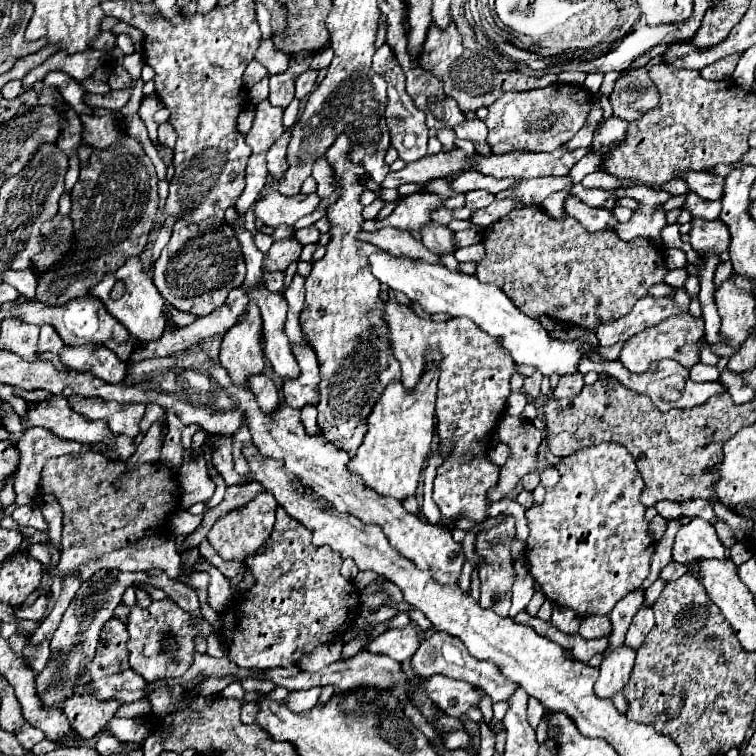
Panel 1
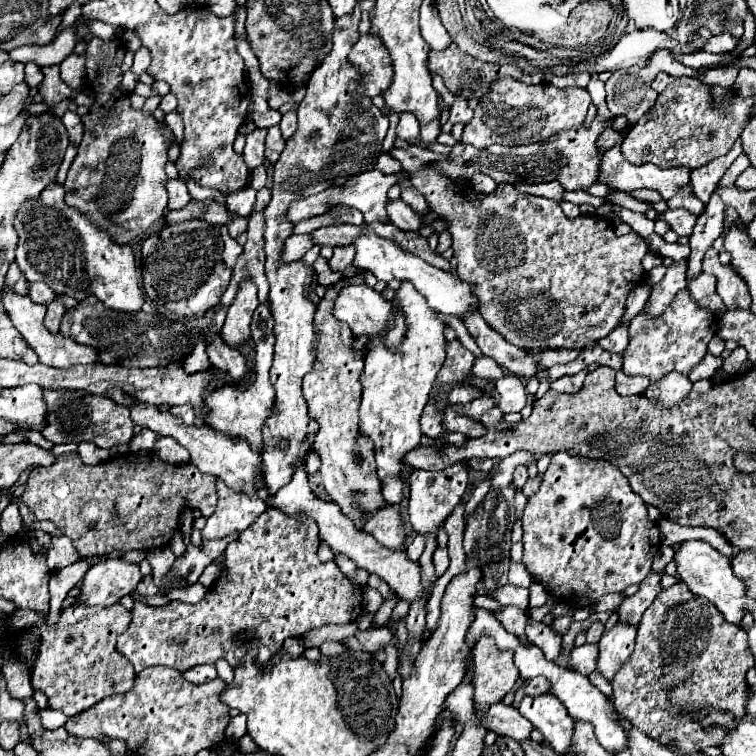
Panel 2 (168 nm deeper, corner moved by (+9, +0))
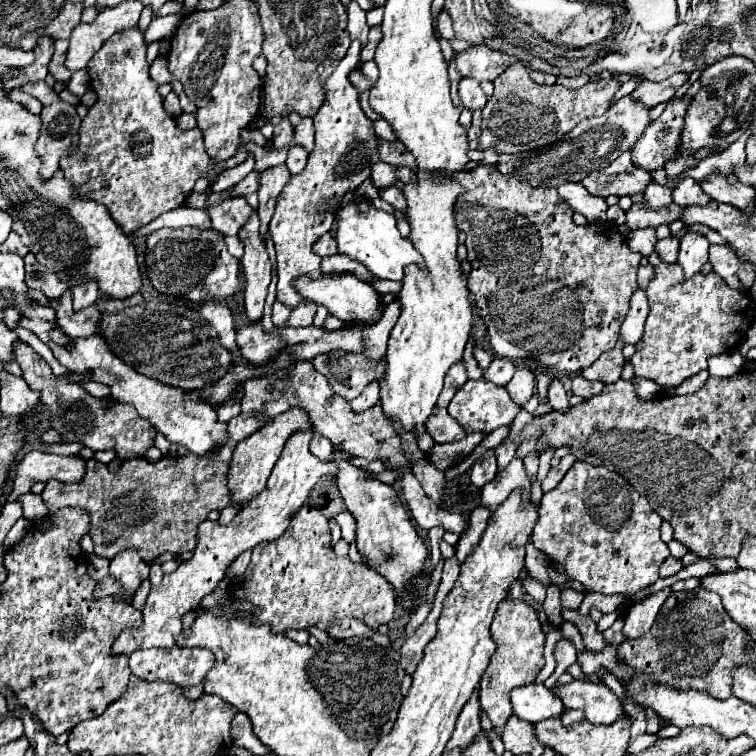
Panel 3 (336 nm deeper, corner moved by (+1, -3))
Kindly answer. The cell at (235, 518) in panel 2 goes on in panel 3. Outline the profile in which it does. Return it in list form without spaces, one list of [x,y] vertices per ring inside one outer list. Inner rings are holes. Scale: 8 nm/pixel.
[[[292,407],[290,411],[274,417],[264,429],[252,433],[250,437],[242,439],[236,445],[232,465],[230,465],[230,477],[228,477],[228,487],[234,493],[232,503],[238,503],[238,507],[242,509],[246,503],[250,503],[258,493],[262,493],[266,489],[266,481],[270,477],[270,471],[274,469],[274,463],[282,455],[282,447],[286,445],[286,439],[290,439],[290,435],[294,431],[300,431],[302,427],[306,427],[306,431],[312,431],[310,415],[306,415],[306,411],[302,411],[298,407]]]

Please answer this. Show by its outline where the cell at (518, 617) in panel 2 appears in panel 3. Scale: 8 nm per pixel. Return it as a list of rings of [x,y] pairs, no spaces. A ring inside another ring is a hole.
[[[504,599],[494,615],[492,621],[492,639],[496,643],[496,653],[486,667],[482,681],[480,681],[480,705],[488,713],[490,721],[494,723],[494,731],[500,735],[506,719],[512,715],[510,705],[510,691],[518,685],[530,685],[536,681],[540,669],[544,667],[544,631],[538,621],[536,611],[524,601],[510,601]]]

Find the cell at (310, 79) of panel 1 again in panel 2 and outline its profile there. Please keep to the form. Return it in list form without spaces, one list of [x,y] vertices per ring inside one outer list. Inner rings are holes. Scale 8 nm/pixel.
[[[296,108],[288,110],[284,116],[282,116],[282,122],[280,122],[280,130],[282,130],[282,136],[284,140],[296,132]]]

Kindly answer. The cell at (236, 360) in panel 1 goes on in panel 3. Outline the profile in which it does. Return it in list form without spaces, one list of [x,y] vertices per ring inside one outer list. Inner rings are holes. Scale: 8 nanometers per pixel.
[[[256,211],[248,219],[248,223],[240,229],[238,239],[244,245],[244,257],[242,257],[242,269],[246,275],[246,289],[244,289],[244,307],[248,319],[262,317],[264,301],[268,295],[268,285],[272,281],[272,265],[270,257],[266,253],[266,247],[260,237],[260,221]]]

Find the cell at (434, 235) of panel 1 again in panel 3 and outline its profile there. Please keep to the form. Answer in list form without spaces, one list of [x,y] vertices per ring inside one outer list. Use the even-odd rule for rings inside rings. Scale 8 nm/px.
[[[396,185],[386,187],[386,189],[380,189],[380,197],[382,197],[384,201],[388,201],[388,203],[390,203],[394,209],[406,211],[406,199],[404,199],[402,191],[400,191]]]

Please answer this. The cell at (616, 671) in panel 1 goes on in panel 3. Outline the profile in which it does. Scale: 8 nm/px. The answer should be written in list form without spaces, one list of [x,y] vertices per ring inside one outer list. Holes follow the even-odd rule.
[[[666,587],[662,591],[646,595],[644,599],[636,599],[630,605],[630,611],[628,611],[626,619],[624,619],[624,635],[626,635],[626,639],[638,639],[640,635],[644,635],[652,627],[662,603],[668,599],[670,593],[672,593],[672,589]]]

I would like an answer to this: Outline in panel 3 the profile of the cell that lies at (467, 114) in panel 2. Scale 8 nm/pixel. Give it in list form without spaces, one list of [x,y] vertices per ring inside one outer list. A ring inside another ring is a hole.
[[[462,77],[460,83],[458,83],[458,91],[460,91],[464,107],[468,107],[472,111],[474,109],[484,109],[488,97],[484,95],[484,91],[480,87],[480,81],[470,79],[470,77]]]

